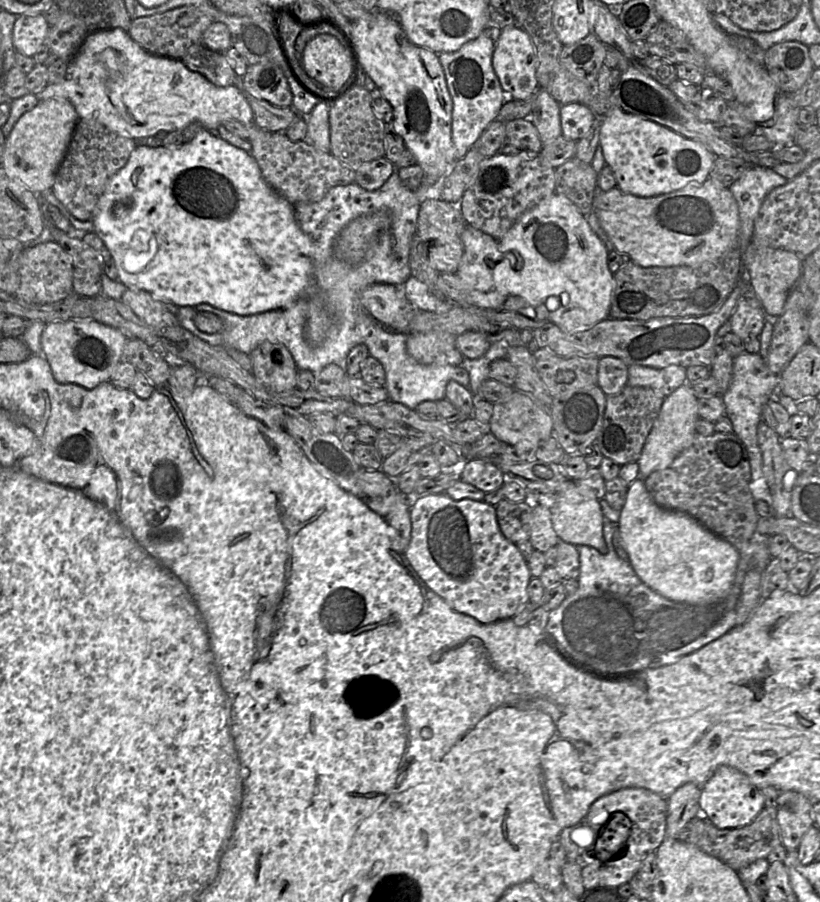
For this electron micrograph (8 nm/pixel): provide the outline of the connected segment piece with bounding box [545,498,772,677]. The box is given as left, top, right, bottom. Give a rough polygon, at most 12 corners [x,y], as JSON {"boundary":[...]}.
{"boundary":[[599,501],[607,551],[575,545],[578,588],[545,631],[600,676],[672,664],[736,627],[754,532],[724,599],[661,596],[617,555]]}

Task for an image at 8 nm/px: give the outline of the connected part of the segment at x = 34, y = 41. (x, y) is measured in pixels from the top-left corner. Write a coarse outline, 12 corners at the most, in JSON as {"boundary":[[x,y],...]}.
{"boundary":[[42,13],[18,15],[13,26],[17,52],[32,57],[46,43]]}

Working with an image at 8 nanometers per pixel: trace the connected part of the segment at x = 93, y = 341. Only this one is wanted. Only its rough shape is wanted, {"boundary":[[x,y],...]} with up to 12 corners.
{"boundary":[[93,319],[45,325],[41,355],[58,383],[109,382],[126,340]]}

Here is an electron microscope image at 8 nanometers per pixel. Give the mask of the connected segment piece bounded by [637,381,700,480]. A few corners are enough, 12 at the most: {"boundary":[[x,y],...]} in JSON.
{"boundary":[[686,382],[664,399],[639,478],[669,467],[694,441],[698,398]]}

